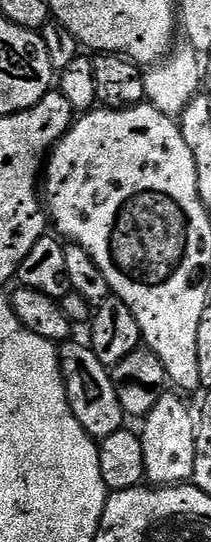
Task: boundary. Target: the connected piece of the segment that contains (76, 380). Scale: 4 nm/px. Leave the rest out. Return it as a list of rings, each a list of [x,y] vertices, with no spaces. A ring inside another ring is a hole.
[[[73,342],[60,344],[61,375],[65,379],[69,404],[79,425],[83,425],[83,429],[94,441],[100,441],[111,437],[111,433],[122,430],[126,426],[127,416],[119,405],[110,368],[103,366],[99,357],[95,357],[92,347],[84,342]]]

